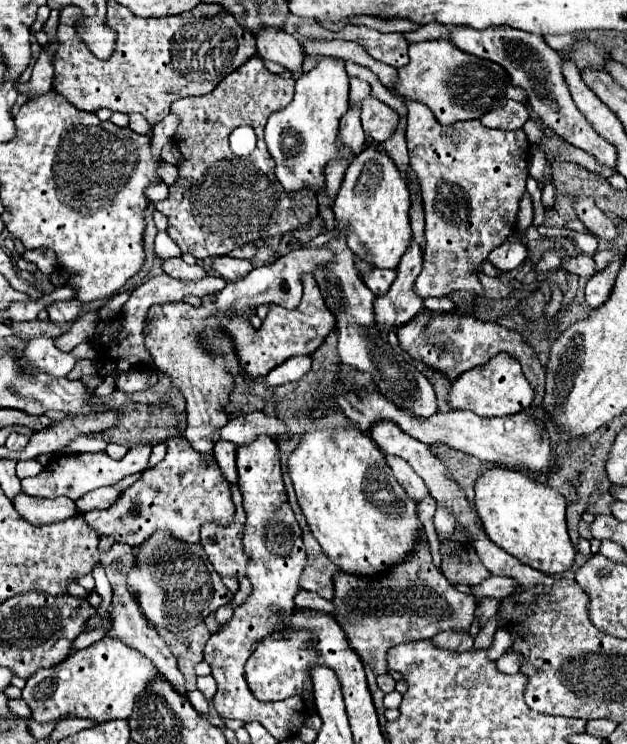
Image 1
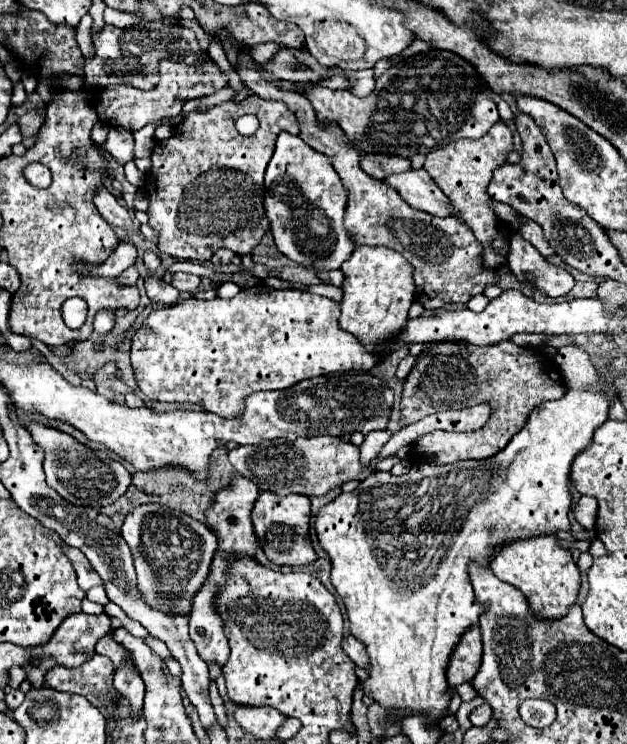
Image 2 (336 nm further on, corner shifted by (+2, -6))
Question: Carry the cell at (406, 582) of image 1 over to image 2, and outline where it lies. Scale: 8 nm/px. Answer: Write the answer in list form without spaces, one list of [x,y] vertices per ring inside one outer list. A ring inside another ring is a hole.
[[[473,625],[461,635],[459,643],[451,653],[447,665],[447,683],[451,687],[457,687],[465,681],[471,681],[481,665],[481,653],[483,653],[481,631],[477,625]]]

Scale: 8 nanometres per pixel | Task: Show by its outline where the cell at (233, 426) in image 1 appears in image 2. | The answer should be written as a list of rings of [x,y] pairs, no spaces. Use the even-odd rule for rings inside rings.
[[[319,435],[319,437],[299,437],[295,441],[269,441],[259,445],[239,445],[229,451],[231,465],[257,483],[261,491],[273,491],[277,495],[325,495],[331,487],[341,485],[349,479],[367,479],[375,473],[373,465],[363,465],[359,459],[359,447],[343,441],[339,437]]]

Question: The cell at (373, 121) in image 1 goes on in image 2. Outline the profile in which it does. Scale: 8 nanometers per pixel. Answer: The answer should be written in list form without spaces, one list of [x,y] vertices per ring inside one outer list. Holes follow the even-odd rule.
[[[365,153],[361,155],[361,169],[371,175],[373,179],[383,179],[393,173],[401,173],[411,169],[411,161],[397,155],[379,155],[379,153]]]

